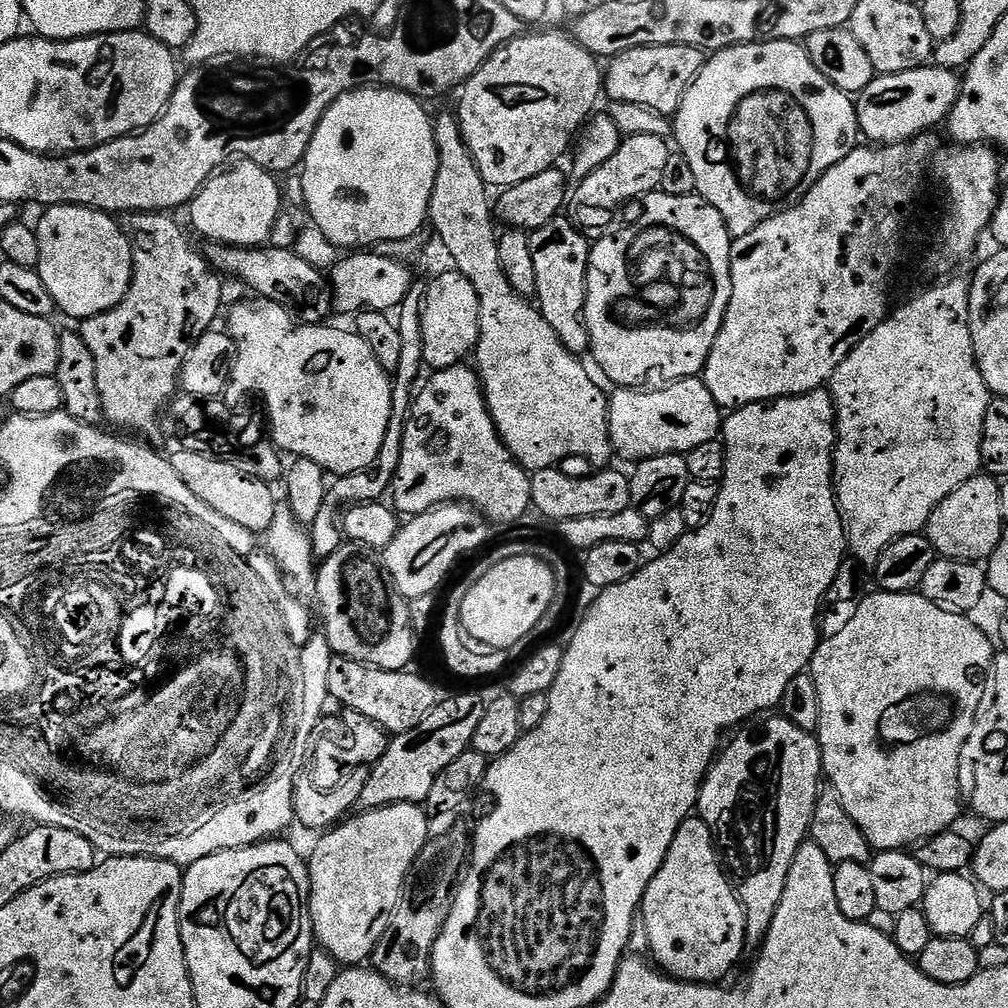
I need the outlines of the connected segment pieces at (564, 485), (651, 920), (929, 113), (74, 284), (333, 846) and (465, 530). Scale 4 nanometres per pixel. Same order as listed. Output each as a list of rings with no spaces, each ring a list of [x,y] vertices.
[[[559,467],[543,468],[531,473],[532,508],[548,520],[559,522],[570,518],[590,518],[594,514],[618,514],[632,503],[629,477],[620,472],[596,470],[593,476],[567,476]]]
[[[689,818],[686,822],[682,822],[682,826],[678,826],[678,834],[674,834],[674,842],[670,846],[670,850],[658,870],[658,874],[654,874],[650,886],[646,886],[646,894],[644,895],[644,903],[642,905],[642,915],[646,920],[647,933],[649,934],[649,953],[655,967],[663,972],[665,976],[670,976],[674,980],[685,980],[688,984],[716,984],[723,981],[720,979],[739,962],[740,955],[746,952],[746,918],[744,917],[744,907],[740,905],[737,889],[733,885],[732,888],[728,885],[724,872],[726,873],[726,868],[722,863],[721,853],[718,851],[716,837],[708,829],[708,823],[699,818]]]
[[[935,66],[877,75],[854,100],[863,139],[873,145],[902,143],[926,133],[935,124],[943,125],[960,96],[961,83],[953,69]]]
[[[57,204],[49,207],[48,212],[41,218],[40,224],[35,225],[36,237],[38,238],[38,250],[40,251],[39,273],[42,282],[46,282],[46,290],[50,290],[50,298],[54,298],[57,309],[68,316],[73,316],[76,322],[89,320],[91,316],[97,316],[103,312],[108,312],[114,306],[118,306],[122,302],[122,298],[128,292],[128,287],[132,281],[132,245],[129,237],[126,235],[125,229],[115,224],[113,217],[106,212],[97,212],[95,208],[79,208],[76,204]]]
[[[391,804],[385,808],[364,810],[359,814],[361,816],[353,815],[339,826],[325,831],[312,856],[307,857],[312,887],[308,896],[312,934],[315,943],[326,949],[340,966],[360,966],[371,957],[398,906],[408,871],[430,839],[430,816],[419,804]]]
[[[460,502],[445,504],[433,508],[431,512],[424,512],[421,516],[413,516],[401,527],[400,533],[390,542],[388,548],[383,549],[382,563],[388,570],[391,583],[396,583],[395,591],[405,598],[420,595],[430,595],[437,591],[439,584],[452,572],[452,567],[463,558],[467,552],[480,548],[488,540],[490,521],[482,512]]]

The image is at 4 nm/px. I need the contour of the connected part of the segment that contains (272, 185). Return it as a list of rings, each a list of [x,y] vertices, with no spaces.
[[[236,162],[217,172],[206,181],[190,205],[192,224],[196,227],[197,234],[212,240],[208,242],[213,245],[227,244],[229,248],[259,248],[267,245],[272,239],[276,220],[282,215],[280,188],[276,185],[276,180],[277,177],[268,169],[247,162]]]

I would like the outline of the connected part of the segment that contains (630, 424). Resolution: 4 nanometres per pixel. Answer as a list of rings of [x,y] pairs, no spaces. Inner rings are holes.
[[[703,379],[677,380],[667,386],[660,386],[657,392],[635,388],[616,388],[608,396],[608,436],[612,439],[612,450],[617,457],[625,456],[632,462],[652,459],[658,455],[672,453],[686,454],[702,442],[717,439],[722,432],[722,410],[714,402]]]

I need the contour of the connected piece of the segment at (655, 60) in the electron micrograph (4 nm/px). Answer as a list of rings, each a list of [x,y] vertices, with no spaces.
[[[685,44],[642,46],[626,50],[607,61],[602,88],[612,104],[633,104],[671,117],[680,108],[688,87],[698,78],[705,59],[701,49]]]

